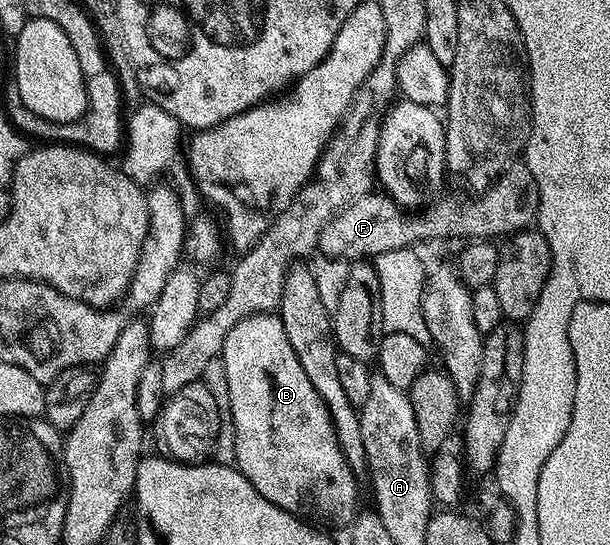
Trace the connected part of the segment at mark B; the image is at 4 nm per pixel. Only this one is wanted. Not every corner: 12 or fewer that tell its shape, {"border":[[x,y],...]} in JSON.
{"border":[[278,313],[221,357],[235,466],[265,500],[350,527],[357,476]]}

